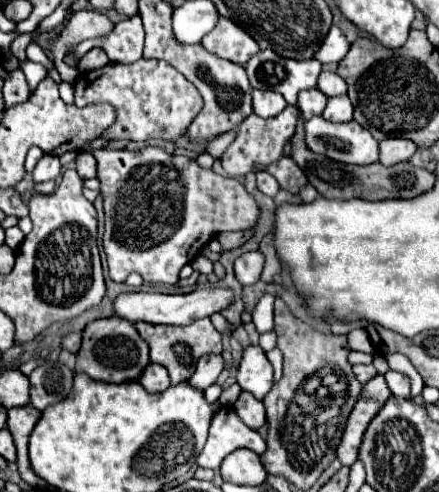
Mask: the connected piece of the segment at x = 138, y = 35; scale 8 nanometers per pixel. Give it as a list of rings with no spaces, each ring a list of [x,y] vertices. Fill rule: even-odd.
[[[133,16],[127,20],[121,20],[115,24],[113,32],[105,38],[97,38],[97,40],[85,40],[81,44],[75,44],[73,50],[69,50],[67,54],[73,58],[83,58],[91,48],[103,48],[109,56],[111,62],[119,62],[119,64],[133,64],[141,58],[143,52],[143,28],[141,28],[141,18]]]

